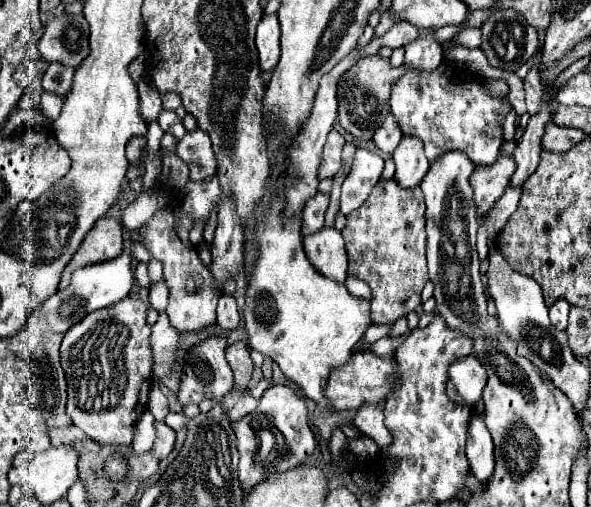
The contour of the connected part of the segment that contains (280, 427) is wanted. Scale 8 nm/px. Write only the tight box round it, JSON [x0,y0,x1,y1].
[233,385,317,491]

